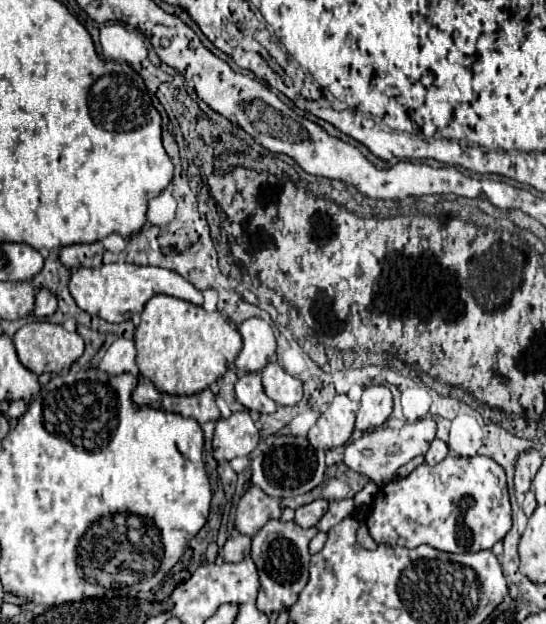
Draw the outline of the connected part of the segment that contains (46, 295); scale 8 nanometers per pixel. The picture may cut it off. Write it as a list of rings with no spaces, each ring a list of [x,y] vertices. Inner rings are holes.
[[[39,289],[35,293],[35,309],[33,309],[35,317],[49,317],[49,315],[53,315],[55,307],[57,307],[57,299],[55,299],[55,295],[49,289]]]

